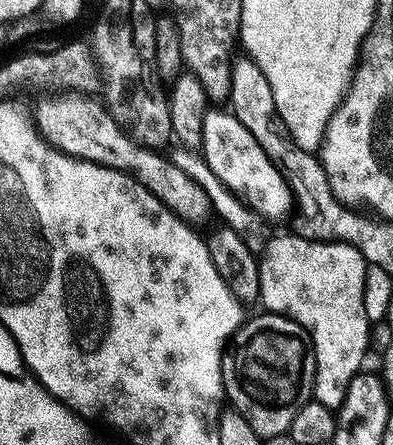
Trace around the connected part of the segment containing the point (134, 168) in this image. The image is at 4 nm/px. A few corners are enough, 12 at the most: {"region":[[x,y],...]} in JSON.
{"region":[[87,94],[43,108],[41,135],[66,156],[135,177],[200,226],[211,199],[175,165],[125,135]]}

